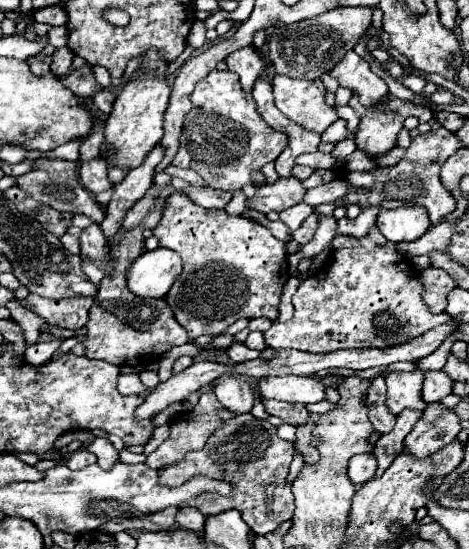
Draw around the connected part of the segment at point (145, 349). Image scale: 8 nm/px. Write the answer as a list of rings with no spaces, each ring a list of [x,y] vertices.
[[[168,184],[160,190],[158,200],[154,210],[150,210],[150,214],[146,218],[142,218],[138,228],[128,230],[122,236],[122,242],[118,246],[112,248],[112,256],[114,256],[114,272],[110,278],[104,278],[100,282],[100,290],[94,298],[94,304],[90,308],[90,320],[86,324],[88,334],[86,334],[86,356],[88,358],[98,358],[104,360],[108,364],[116,364],[116,366],[140,366],[144,362],[150,360],[158,360],[164,352],[168,352],[174,346],[186,344],[190,342],[186,330],[182,330],[182,326],[176,322],[170,306],[166,304],[166,300],[144,300],[134,296],[128,286],[126,286],[126,272],[130,268],[130,262],[134,262],[134,258],[138,258],[138,254],[144,248],[144,238],[142,232],[146,228],[146,224],[150,224],[150,230],[153,230],[162,218],[162,210],[164,210],[164,200],[174,192],[174,186]]]

